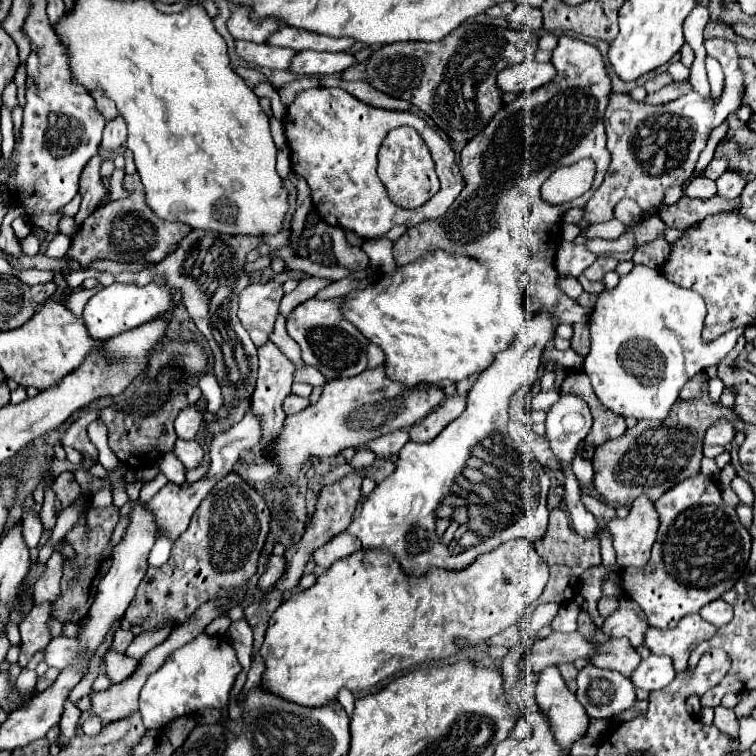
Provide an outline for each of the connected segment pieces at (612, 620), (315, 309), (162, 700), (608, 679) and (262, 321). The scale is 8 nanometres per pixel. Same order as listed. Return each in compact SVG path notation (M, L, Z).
M621 598L619 608L605 618L603 628L611 638L627 638L633 648L637 648L645 642L645 630L649 628L649 622L637 602Z
M309 298L299 304L287 320L287 332L301 346L303 360L307 364L313 364L327 380L357 376L367 368L365 336L357 332L357 328L343 316L341 306L343 298Z
M209 634L197 636L195 640L173 652L173 656L169 656L169 660L165 660L165 664L147 678L139 700L139 712L145 726L163 728L171 720L193 714L207 706L225 708L229 690L239 672L241 664L237 662L235 650L227 638Z
M587 664L577 676L577 700L589 718L613 718L635 702L635 686L621 672Z
M279 282L251 284L251 288L245 288L245 292L241 292L239 320L257 348L269 342L273 322L279 314L281 298L283 288Z

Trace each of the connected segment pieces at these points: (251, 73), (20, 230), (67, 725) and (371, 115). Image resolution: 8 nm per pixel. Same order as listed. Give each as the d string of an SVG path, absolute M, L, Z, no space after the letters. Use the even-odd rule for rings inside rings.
M239 66L239 68L235 68L235 72L245 80L245 84L247 84L249 88L253 88L255 84L259 84L261 80L267 80L265 74L259 72L257 68L245 68L245 66Z
M21 216L21 218L15 218L11 226L13 226L15 236L17 236L19 240L23 240L25 236L29 236L29 234L31 234L31 230L33 230L33 228L31 228L31 222L29 222L27 218L23 218L23 216Z
M69 699L65 701L63 714L59 726L61 729L61 739L59 746L65 748L72 738L76 736L77 724L81 716L81 711Z
M313 88L295 96L285 112L283 124L287 146L291 150L291 170L307 180L313 206L319 218L329 226L353 230L363 238L381 238L395 224L415 226L423 220L445 214L463 188L451 144L411 110L401 112L375 108L353 98L341 88ZM397 126L413 126L423 136L435 160L435 170L441 182L439 192L427 200L425 206L413 210L393 204L387 188L377 176L379 146L387 132Z

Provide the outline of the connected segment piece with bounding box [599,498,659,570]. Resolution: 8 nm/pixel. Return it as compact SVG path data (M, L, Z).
M637 498L625 518L599 522L599 528L609 532L621 570L629 566L643 568L649 562L651 546L657 538L659 516L649 500Z

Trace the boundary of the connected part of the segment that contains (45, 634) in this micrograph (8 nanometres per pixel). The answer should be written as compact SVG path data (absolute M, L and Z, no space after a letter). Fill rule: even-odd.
M43 602L35 606L27 618L21 622L21 654L19 654L19 666L25 668L29 660L39 652L49 640L49 618L51 618L51 602Z

